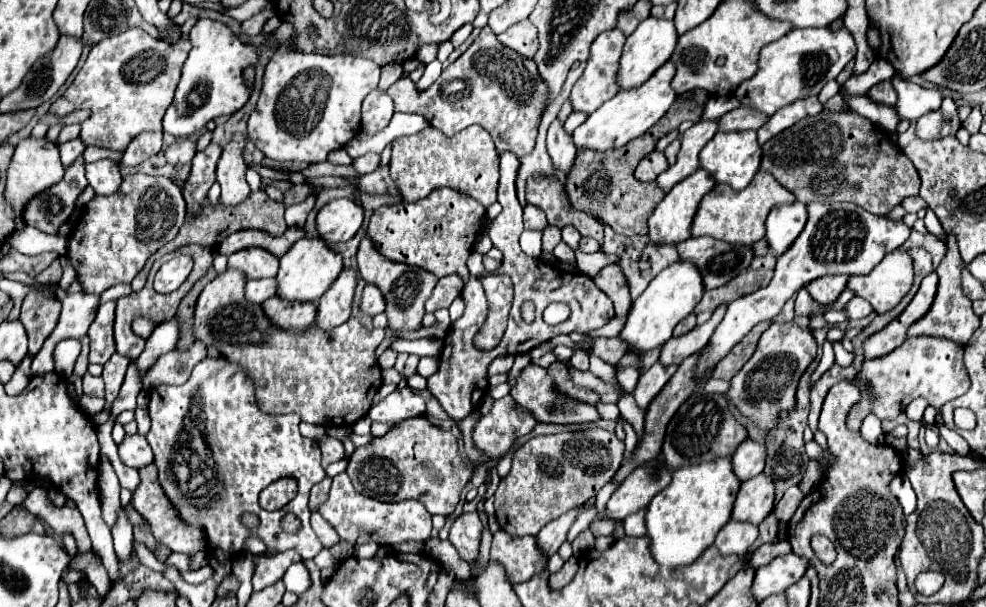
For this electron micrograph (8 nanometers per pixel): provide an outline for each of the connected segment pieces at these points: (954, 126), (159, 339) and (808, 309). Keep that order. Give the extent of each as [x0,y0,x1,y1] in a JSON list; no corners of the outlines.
[[916,98,960,140],[136,318,180,372],[796,290,821,316]]

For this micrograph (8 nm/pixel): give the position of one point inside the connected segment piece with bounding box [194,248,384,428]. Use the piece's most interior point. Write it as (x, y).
(329, 377)

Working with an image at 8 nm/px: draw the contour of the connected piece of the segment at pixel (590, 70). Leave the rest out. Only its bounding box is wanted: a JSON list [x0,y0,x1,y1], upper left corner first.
[570,30,626,114]

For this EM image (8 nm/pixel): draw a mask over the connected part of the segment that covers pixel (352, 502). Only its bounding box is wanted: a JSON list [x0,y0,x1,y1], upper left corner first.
[318,472,432,546]

